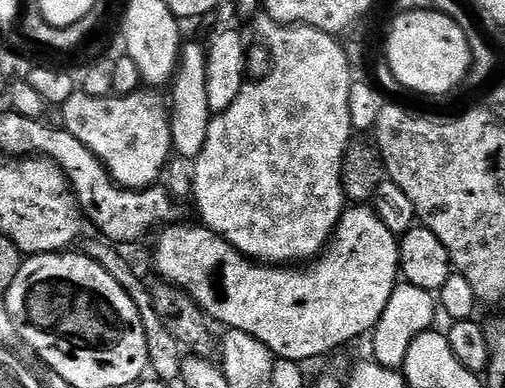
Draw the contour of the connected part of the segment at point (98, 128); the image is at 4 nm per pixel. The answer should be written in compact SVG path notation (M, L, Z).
M78 90L62 106L62 127L104 163L108 175L120 187L150 188L159 181L156 179L163 174L168 155L174 152L169 105L160 95L156 90L137 90L125 96L92 96L85 90Z

